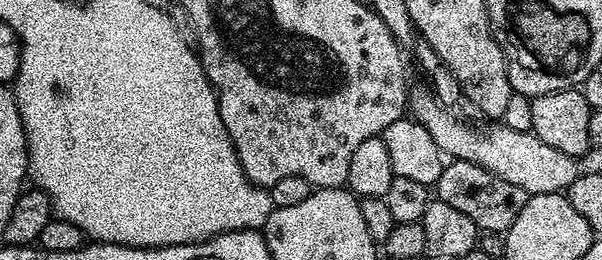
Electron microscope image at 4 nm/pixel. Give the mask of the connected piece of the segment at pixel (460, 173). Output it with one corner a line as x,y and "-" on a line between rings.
453,159
444,163
441,178
437,178
433,192
438,200
453,206
453,210
461,210
461,214
471,219
483,234
507,233
509,226
513,226
517,219
517,214
521,214
529,195
525,190
521,190
521,186
513,186
513,182
505,182
505,178
497,178
497,174
473,162

